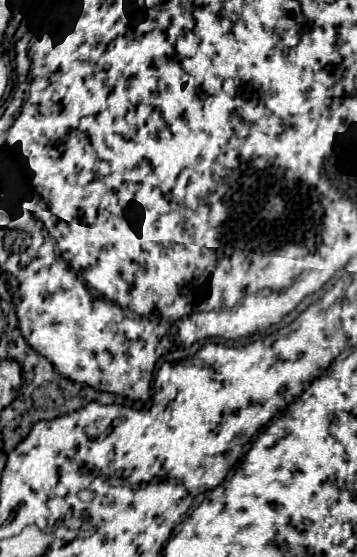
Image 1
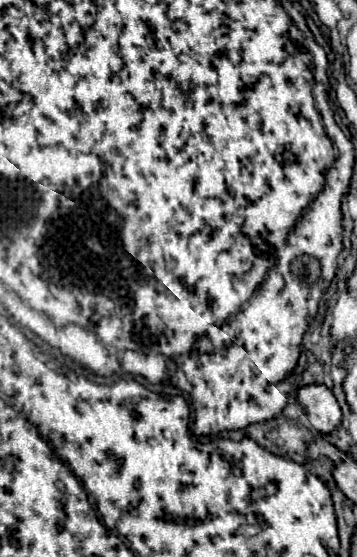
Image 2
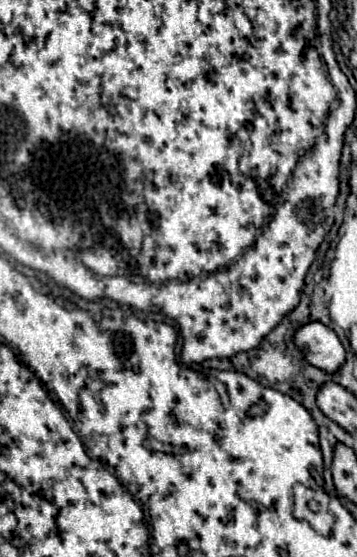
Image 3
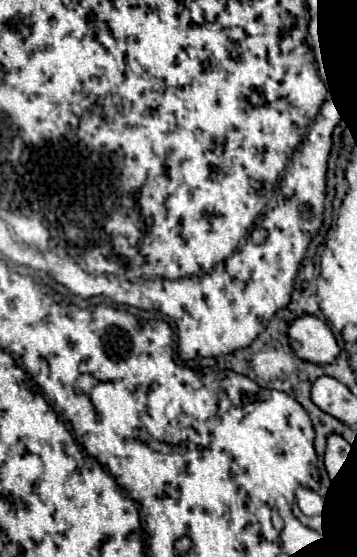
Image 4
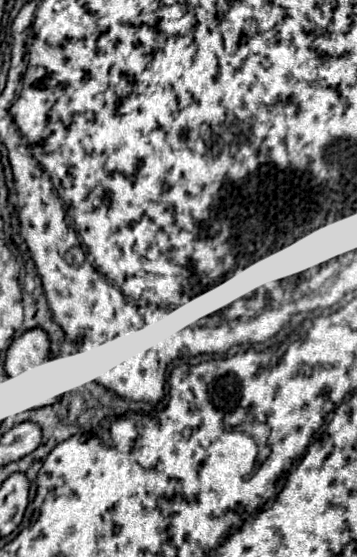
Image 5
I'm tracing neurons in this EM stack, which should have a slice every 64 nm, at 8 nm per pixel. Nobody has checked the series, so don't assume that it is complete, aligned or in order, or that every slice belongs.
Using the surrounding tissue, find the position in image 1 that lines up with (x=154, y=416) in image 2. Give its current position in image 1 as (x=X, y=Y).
(x=184, y=377)

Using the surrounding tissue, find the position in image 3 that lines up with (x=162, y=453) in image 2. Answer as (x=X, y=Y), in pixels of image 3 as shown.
(x=147, y=383)

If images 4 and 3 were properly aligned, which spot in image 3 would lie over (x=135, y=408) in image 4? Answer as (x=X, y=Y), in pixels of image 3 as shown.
(x=139, y=407)

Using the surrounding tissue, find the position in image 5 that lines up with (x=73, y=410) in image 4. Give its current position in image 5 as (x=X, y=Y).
(x=275, y=464)

